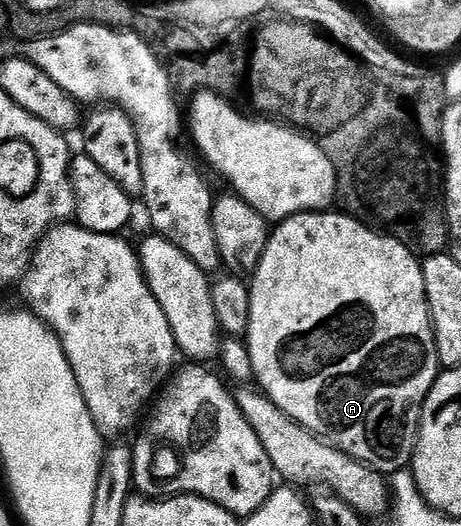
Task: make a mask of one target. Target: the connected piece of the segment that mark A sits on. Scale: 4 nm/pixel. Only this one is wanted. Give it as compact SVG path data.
M325 209L292 215L277 222L269 234L262 261L256 274L250 279L252 296L246 342L250 349L252 374L255 382L260 382L259 390L272 399L274 405L278 405L278 409L282 409L295 423L301 423L306 430L312 431L324 442L345 451L347 455L359 459L362 463L367 463L375 471L395 473L405 470L412 462L412 455L416 451L416 434L420 431L420 409L442 370L430 309L426 301L426 281L422 277L421 260L397 239L390 238L389 235L361 223L359 219L350 215L331 215L332 213L331 210Z

